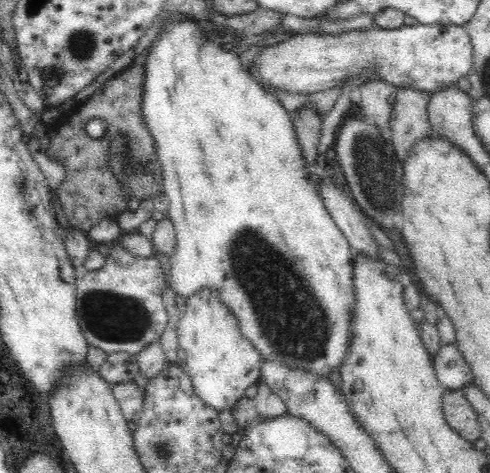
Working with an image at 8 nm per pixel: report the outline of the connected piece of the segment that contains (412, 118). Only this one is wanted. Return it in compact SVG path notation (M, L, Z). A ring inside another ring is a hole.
M414 87L398 88L395 103L389 118L390 141L398 158L403 162L416 140L432 136L427 115L430 91Z

